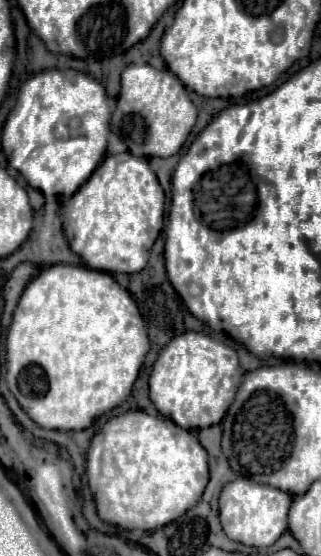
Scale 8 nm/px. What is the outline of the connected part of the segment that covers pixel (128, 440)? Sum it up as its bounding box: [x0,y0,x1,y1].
[86,410,208,530]

